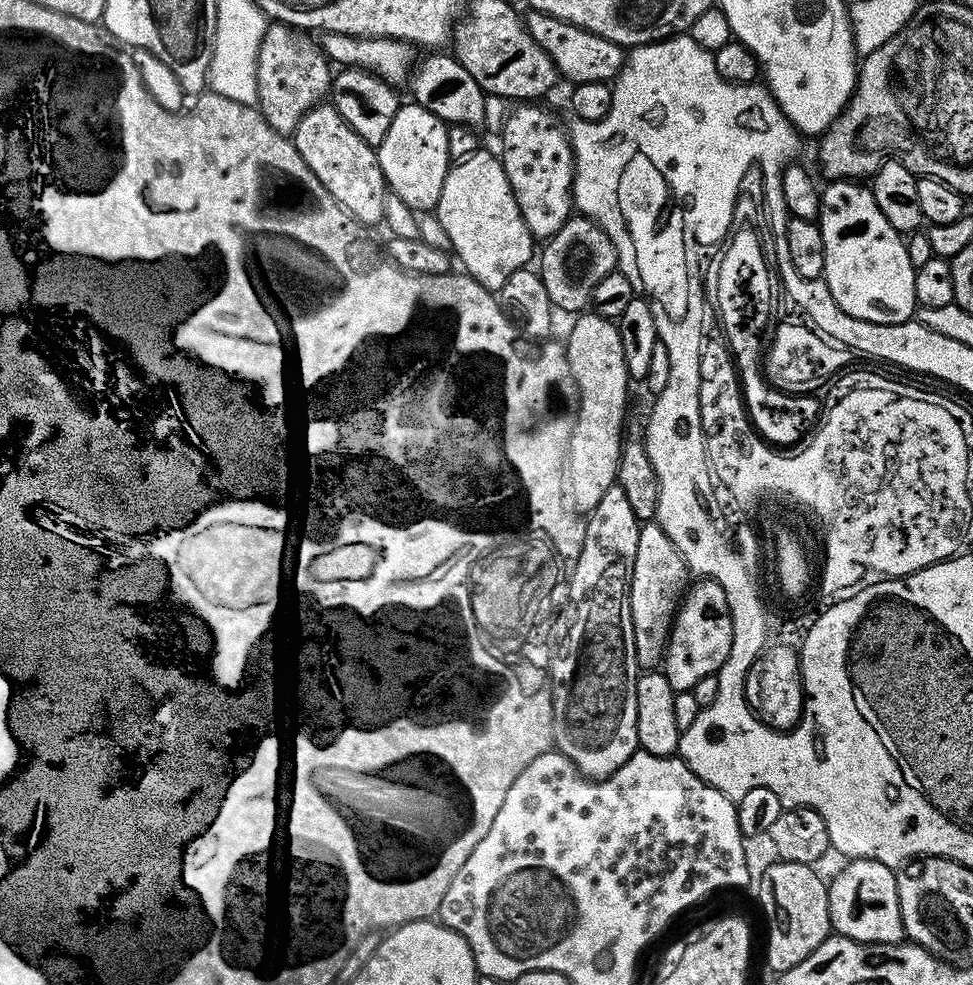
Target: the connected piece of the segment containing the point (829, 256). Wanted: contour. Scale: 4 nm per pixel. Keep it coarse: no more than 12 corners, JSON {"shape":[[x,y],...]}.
{"shape":[[823,185],[834,302],[856,320],[913,319],[917,269],[871,187]]}

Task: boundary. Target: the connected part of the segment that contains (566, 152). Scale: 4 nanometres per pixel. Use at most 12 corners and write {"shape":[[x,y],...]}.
{"shape":[[521,103],[498,155],[530,234],[573,215],[576,163],[554,113]]}

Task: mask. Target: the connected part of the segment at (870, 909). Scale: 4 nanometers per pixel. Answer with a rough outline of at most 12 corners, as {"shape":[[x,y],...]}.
{"shape":[[849,859],[828,885],[832,932],[905,939],[896,872]]}

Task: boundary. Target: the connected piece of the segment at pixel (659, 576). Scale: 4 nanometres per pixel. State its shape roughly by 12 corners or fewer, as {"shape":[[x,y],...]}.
{"shape":[[645,523],[628,589],[636,664],[663,663],[689,587],[682,552]]}

